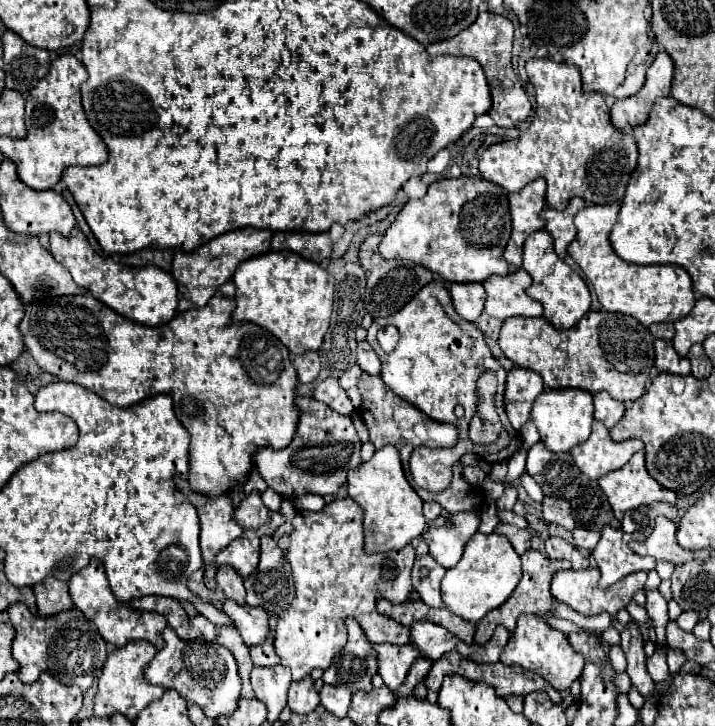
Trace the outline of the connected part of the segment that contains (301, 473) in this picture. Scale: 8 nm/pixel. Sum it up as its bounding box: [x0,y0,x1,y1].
[254,397,362,499]

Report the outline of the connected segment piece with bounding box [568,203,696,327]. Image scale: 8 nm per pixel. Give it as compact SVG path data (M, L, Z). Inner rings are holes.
M616 203L584 207L574 217L578 233L576 239L568 245L568 255L580 265L592 283L604 311L632 315L646 327L658 321L678 321L686 317L696 303L690 275L678 265L630 265L622 261L614 253L608 239L612 225L618 221L618 213L620 207Z

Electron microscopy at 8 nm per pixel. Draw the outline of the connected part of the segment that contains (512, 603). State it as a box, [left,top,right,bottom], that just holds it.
[474,549,611,645]

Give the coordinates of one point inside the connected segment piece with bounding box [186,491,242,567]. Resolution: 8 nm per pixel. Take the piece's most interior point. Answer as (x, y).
(217, 528)

